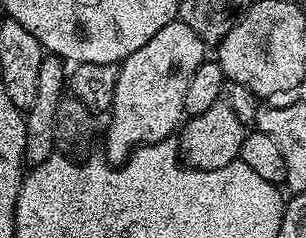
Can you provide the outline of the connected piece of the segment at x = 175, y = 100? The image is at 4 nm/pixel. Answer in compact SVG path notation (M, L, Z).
M177 20L164 24L148 44L136 48L118 66L116 92L108 103L110 127L106 130L104 157L111 164L121 164L139 146L171 137L184 122L184 92L196 68L207 61L207 43Z

